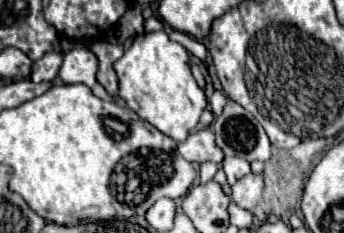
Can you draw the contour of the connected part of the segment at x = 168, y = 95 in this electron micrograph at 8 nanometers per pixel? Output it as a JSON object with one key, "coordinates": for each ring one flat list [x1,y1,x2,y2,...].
{"coordinates":[[165,31,135,37,123,57,115,61,113,69,119,79,117,95,155,129,181,143,198,126,199,117,207,107,207,97,189,69,187,49,171,41]]}

